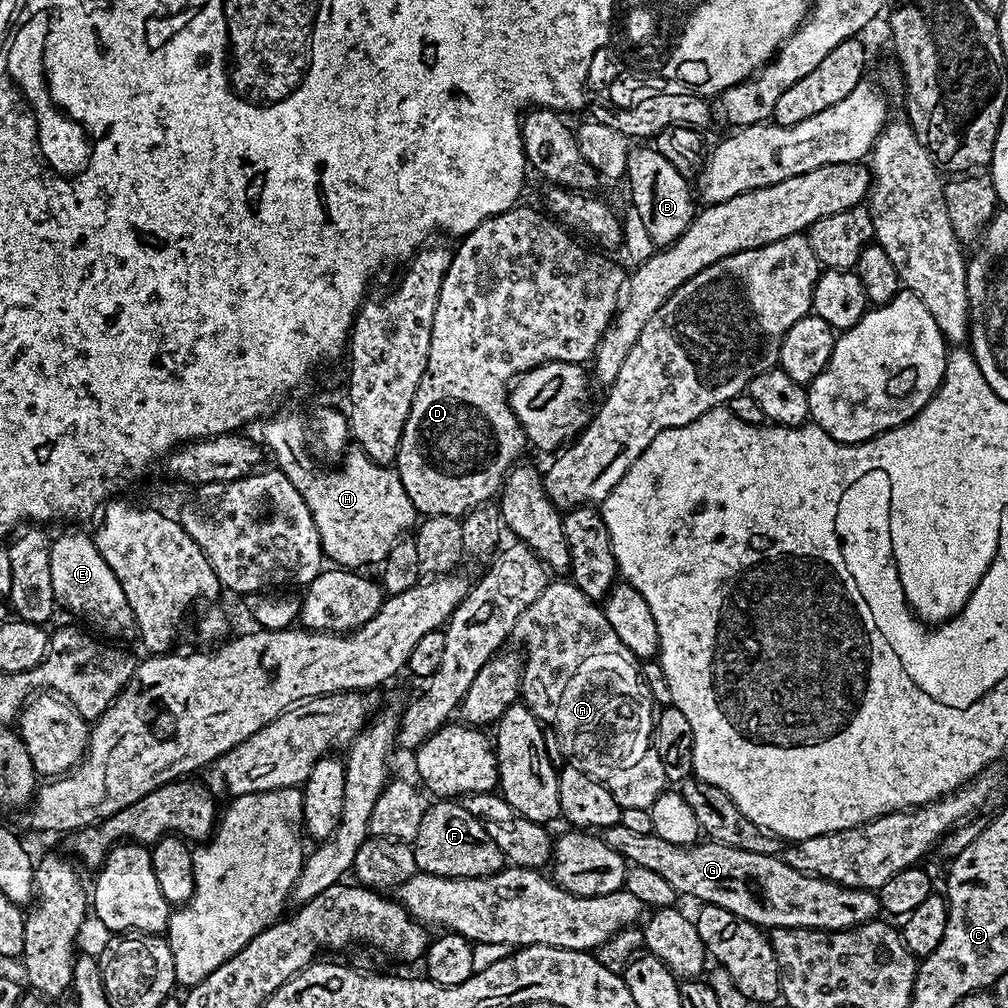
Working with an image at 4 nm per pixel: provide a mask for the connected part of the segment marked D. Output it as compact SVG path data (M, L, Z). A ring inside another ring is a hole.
M517 206L515 208L511 208L510 210L506 210L502 214L498 214L497 216L489 216L486 222L482 222L476 227L473 232L468 233L467 236L463 237L459 241L460 245L455 245L454 253L452 256L452 262L448 267L446 272L446 278L442 280L442 290L438 294L438 310L434 312L434 326L431 330L431 338L430 338L430 358L426 362L426 370L422 374L422 382L418 382L418 390L414 394L414 402L410 406L410 414L406 418L406 426L404 427L404 433L402 434L402 438L400 439L400 453L396 455L396 462L394 465L395 471L400 474L400 481L402 482L402 486L406 490L406 494L410 498L410 502L412 505L416 507L417 513L421 517L427 518L429 516L455 516L457 518L463 518L468 515L469 512L474 508L480 507L481 504L487 504L489 501L493 499L499 493L500 489L504 487L504 477L508 475L509 472L512 471L514 465L521 459L520 456L524 452L524 444L526 448L526 437L524 435L524 428L518 422L518 418L514 414L514 410L512 409L512 401L510 399L510 385L517 378L524 375L529 369L532 368L540 368L544 364L549 364L550 362L554 362L557 360L558 362L566 362L567 364L579 364L583 365L585 363L584 360L591 361L593 357L595 357L596 349L600 347L600 341L604 339L618 309L622 304L622 293L626 288L626 272L624 276L624 272L619 268L618 265L615 264L612 260L607 260L604 255L599 251L591 252L588 248L583 248L582 245L579 244L581 241L577 239L575 235L569 229L561 226L555 219L549 218L543 211L535 212L532 208L523 208L523 206Z

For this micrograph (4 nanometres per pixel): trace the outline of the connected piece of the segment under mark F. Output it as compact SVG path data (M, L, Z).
M440 798L425 811L420 829L412 844L416 867L425 876L445 876L450 880L466 880L492 876L505 867L502 850L494 846L494 838L486 834L477 816L471 816L463 803L452 798Z

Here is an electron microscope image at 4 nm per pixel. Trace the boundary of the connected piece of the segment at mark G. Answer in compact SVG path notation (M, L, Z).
M622 823L613 828L605 828L602 838L618 854L622 854L629 865L654 870L661 878L666 878L670 886L681 897L693 896L700 900L701 905L713 904L722 906L722 910L730 910L730 914L738 914L751 924L759 928L771 930L774 928L809 928L819 932L846 932L854 928L861 928L863 924L871 924L881 915L879 895L867 888L844 888L829 880L817 876L808 876L804 872L794 870L787 859L779 855L767 856L766 854L750 854L750 850L738 850L734 846L717 844L715 842L698 842L693 846L671 844L655 834L634 834Z

